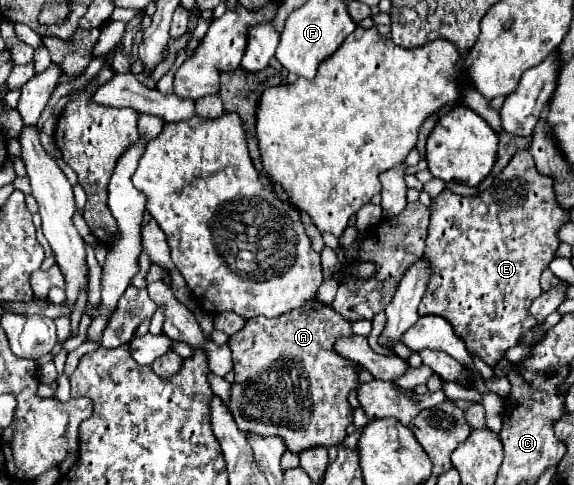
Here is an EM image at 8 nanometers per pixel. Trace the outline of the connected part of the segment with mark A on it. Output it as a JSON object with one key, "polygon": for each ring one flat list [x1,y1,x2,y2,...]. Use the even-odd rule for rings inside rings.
{"polygon":[[309,301,301,309,283,313,277,319,255,317,245,327,229,337,229,349,233,351,235,383,231,391,231,413,235,423,245,433,279,435,285,439,289,451,301,453,309,447,333,447,345,439,345,429,351,425,351,409,347,395,359,387,357,363,341,357,335,351,335,341,341,337,353,337,351,323,337,315,333,307,321,301]]}

